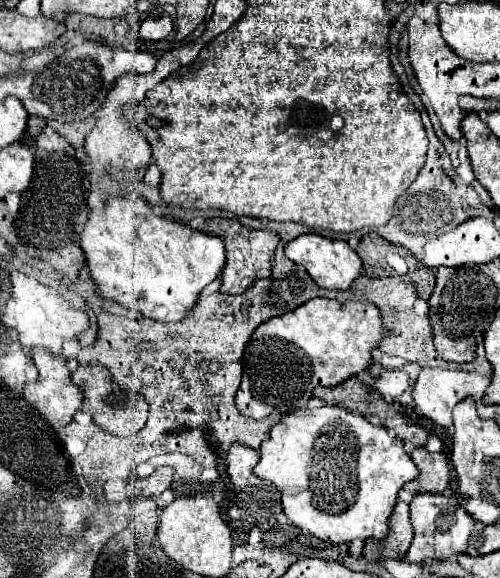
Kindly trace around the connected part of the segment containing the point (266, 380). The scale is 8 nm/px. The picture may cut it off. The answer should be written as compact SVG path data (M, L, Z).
M312 298L310 302L298 306L294 312L286 312L282 316L274 316L260 324L244 350L244 376L242 384L236 392L236 406L238 410L254 420L270 416L274 410L292 412L306 404L312 396L314 386L336 386L342 384L346 378L362 372L370 364L370 350L378 346L380 338L384 336L380 310L362 300L326 300L326 298Z

